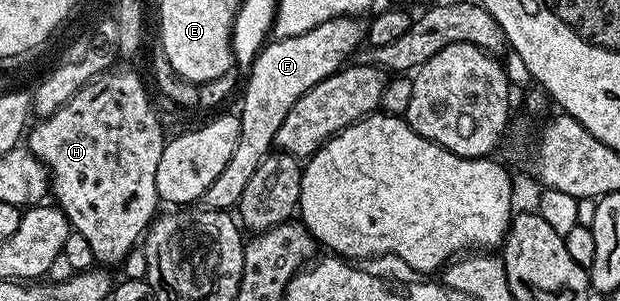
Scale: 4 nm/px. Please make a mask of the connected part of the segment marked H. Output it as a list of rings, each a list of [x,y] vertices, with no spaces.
[[[112,68],[76,91],[57,111],[36,122],[26,134],[25,145],[47,169],[54,200],[71,222],[72,230],[85,235],[96,262],[103,267],[118,266],[140,244],[156,216],[155,204],[161,201],[157,191],[157,163],[161,163],[165,136],[142,79],[131,69]]]

